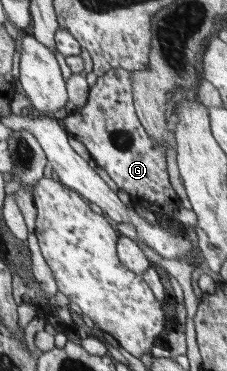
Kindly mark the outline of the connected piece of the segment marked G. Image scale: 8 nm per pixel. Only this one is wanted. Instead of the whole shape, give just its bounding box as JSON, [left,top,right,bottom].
[63,68,185,233]

